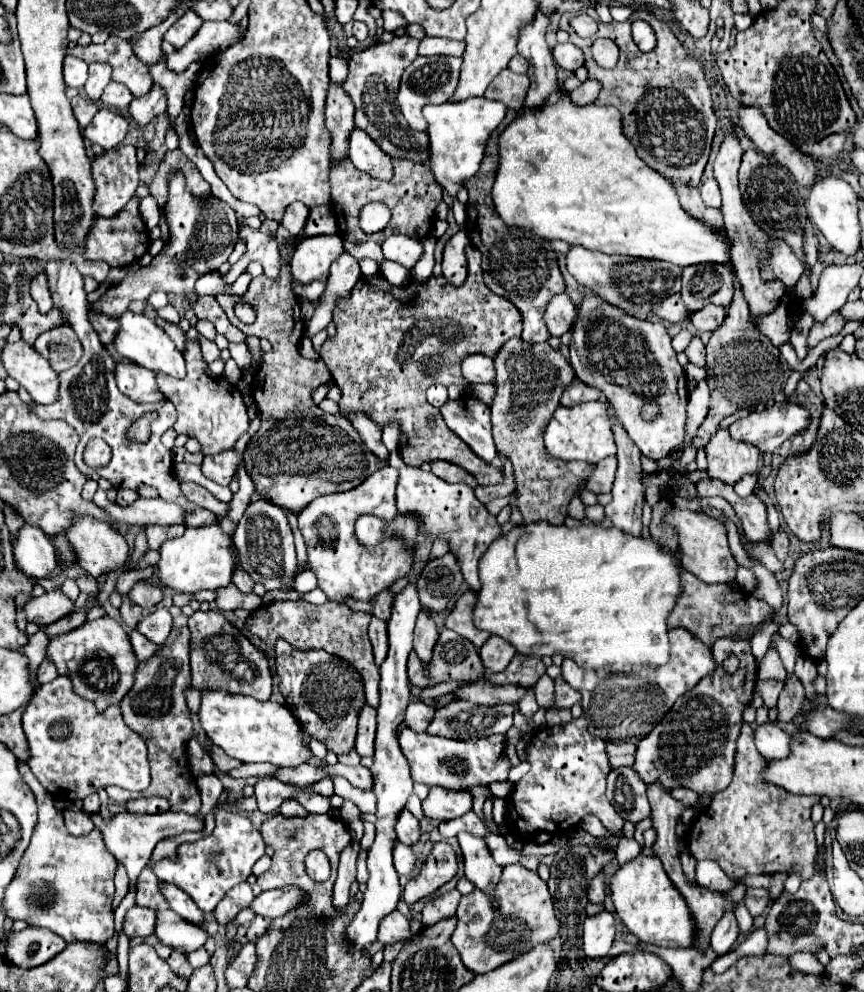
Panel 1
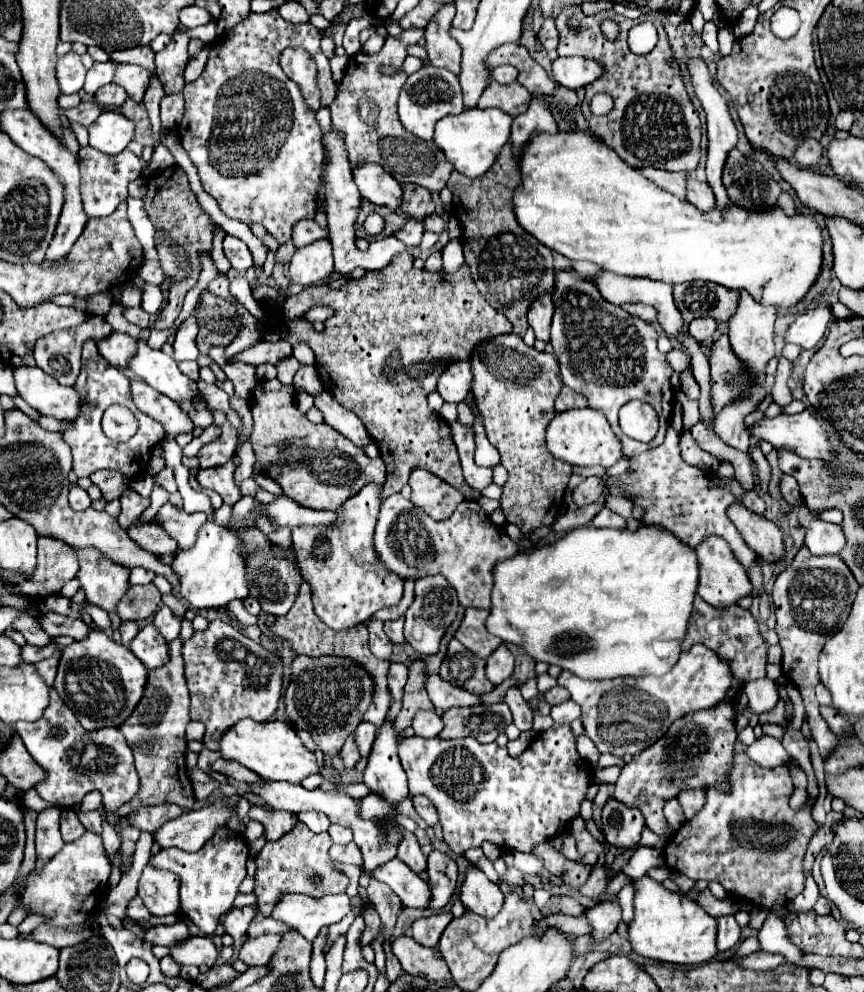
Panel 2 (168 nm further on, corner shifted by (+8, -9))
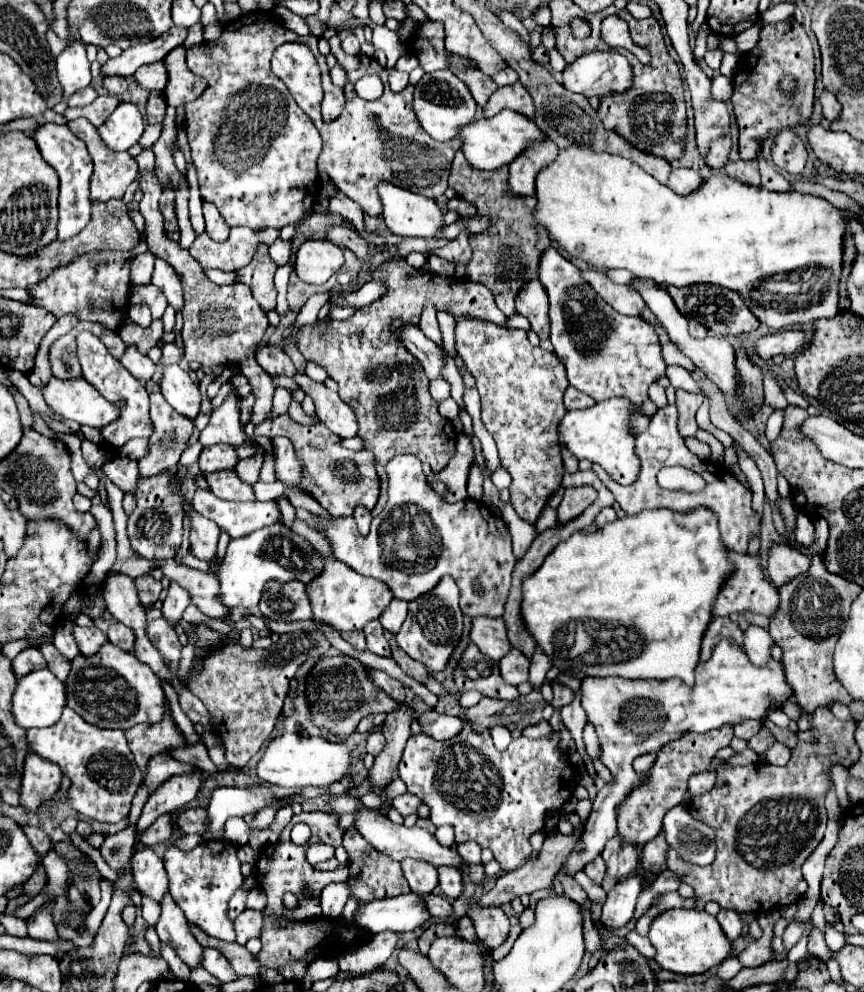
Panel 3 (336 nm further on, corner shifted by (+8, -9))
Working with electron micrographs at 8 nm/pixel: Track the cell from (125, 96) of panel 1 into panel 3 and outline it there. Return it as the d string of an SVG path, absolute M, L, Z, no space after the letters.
M105 77L103 79L103 87L105 87L105 91L107 93L111 93L111 95L121 95L121 93L125 93L127 91L127 79L125 77Z

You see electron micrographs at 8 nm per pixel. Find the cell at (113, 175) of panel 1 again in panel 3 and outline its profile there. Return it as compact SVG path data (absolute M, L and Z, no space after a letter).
M75 119L67 123L69 129L87 145L93 163L95 163L95 171L91 177L91 201L109 201L109 199L123 199L125 189L135 181L137 177L137 163L129 153L115 153L111 151L103 139L99 139L99 131L95 125L91 125L87 119Z

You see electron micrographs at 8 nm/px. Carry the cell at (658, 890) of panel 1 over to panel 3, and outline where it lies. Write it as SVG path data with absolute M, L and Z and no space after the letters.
M671 909L661 913L651 923L649 939L651 939L651 945L657 949L655 961L663 969L679 975L707 973L709 969L721 965L733 951L733 945L727 939L727 935L723 935L719 921L707 911L695 911L695 909Z

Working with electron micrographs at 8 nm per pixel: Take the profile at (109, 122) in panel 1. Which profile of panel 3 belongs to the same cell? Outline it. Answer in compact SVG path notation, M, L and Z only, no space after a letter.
M121 103L99 127L101 139L113 151L127 151L143 135L143 115L135 103Z

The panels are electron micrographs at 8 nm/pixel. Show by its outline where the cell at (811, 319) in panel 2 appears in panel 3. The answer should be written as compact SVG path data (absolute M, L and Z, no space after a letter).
M779 331L779 333L765 333L755 343L755 355L769 361L775 355L791 355L797 351L803 351L807 347L807 337L803 331Z

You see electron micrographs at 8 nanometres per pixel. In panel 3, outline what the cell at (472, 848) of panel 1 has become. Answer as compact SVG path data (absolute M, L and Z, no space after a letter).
M471 905L469 917L477 929L479 941L487 949L497 949L499 945L505 943L509 935L509 917L503 913L501 907L481 907L481 905Z

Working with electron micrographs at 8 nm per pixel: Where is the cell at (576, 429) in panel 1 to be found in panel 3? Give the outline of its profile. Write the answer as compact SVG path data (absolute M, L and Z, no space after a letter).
M607 399L591 409L583 411L567 411L563 421L559 423L559 439L563 445L577 457L577 459L589 459L591 463L599 463L617 483L629 485L635 477L639 477L639 459L635 455L635 437L631 435L631 419L635 413L641 415L655 415L657 407L651 399L647 403L641 403L635 407L629 399Z

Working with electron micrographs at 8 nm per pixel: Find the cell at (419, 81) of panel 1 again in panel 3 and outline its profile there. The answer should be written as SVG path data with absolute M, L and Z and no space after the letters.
M441 69L441 71L433 71L433 73L423 75L423 79L415 85L413 107L415 107L415 115L421 123L421 127L433 139L449 141L459 135L459 127L465 127L467 123L473 121L477 103L471 95L471 91L467 89L467 85L461 83L461 79L453 71Z

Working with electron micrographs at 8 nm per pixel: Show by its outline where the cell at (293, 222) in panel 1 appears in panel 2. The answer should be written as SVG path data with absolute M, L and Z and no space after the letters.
M303 219L299 223L295 223L295 227L291 229L291 241L295 247L305 247L317 239L325 239L327 231L323 231L313 219Z

